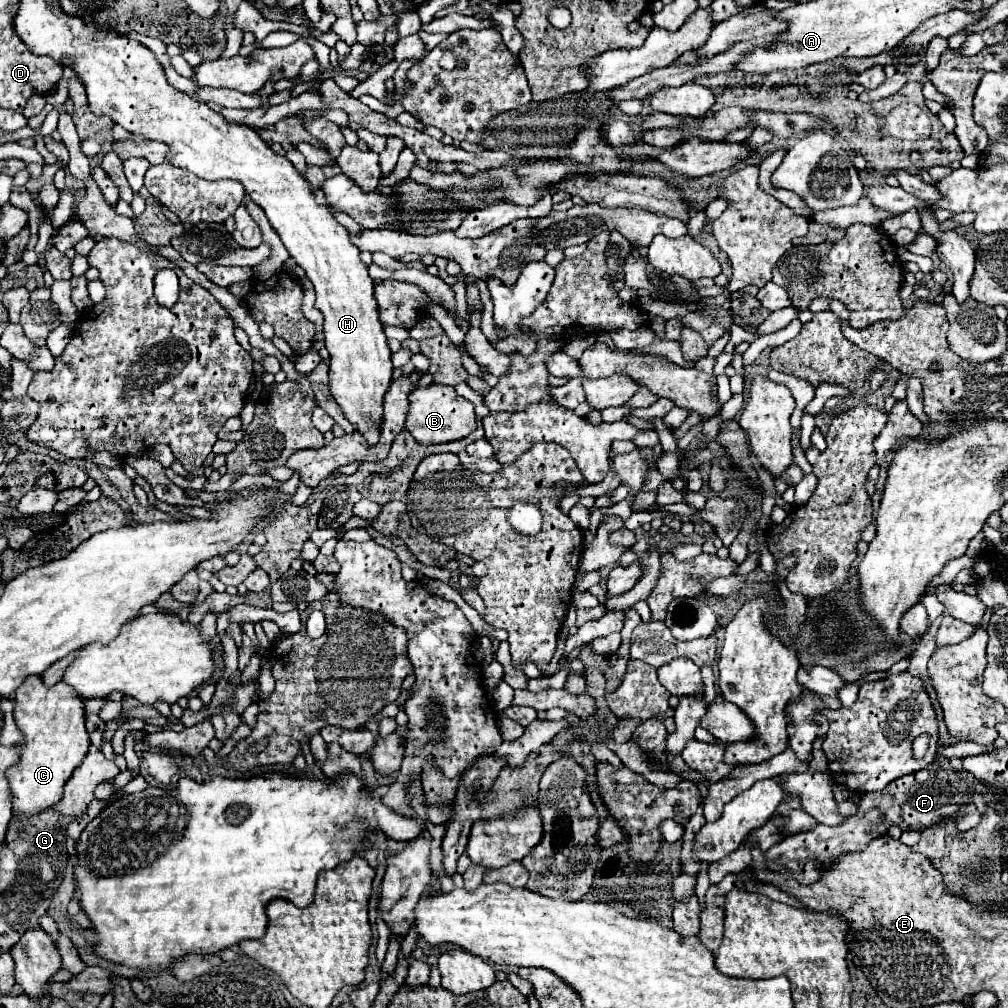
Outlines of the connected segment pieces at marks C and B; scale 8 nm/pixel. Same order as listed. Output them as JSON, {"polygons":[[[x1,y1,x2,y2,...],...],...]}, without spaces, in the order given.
{"polygons":[[[30,676,14,694,14,720,24,736,24,744,18,746,18,764,6,772,12,790,12,810,18,816,36,816,62,800,64,784,88,754,84,702,64,682,46,688,40,676]],[[432,384,430,388,416,390,414,398,410,398,410,400,412,400,412,406,406,416,406,430,414,436,416,442,420,442,424,446,454,442,476,430,476,416,474,416,472,402,458,396,452,386]]]}

